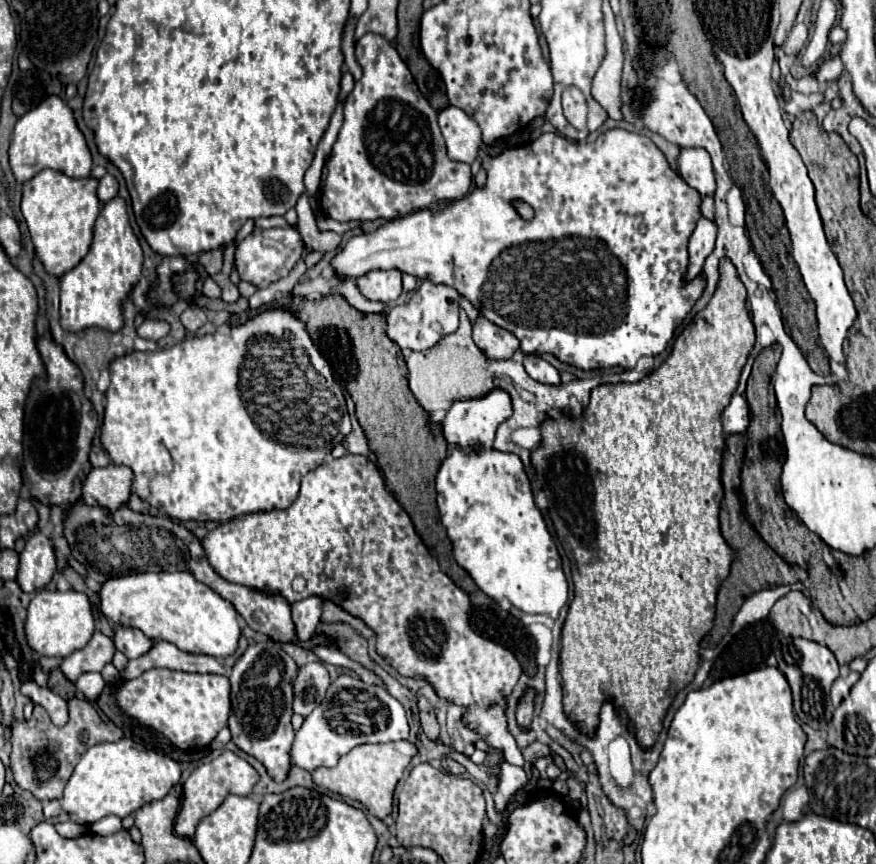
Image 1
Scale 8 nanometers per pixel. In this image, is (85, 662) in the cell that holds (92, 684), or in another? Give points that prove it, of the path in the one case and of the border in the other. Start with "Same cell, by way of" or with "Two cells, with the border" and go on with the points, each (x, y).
Two cells, with the border (75, 683), (83, 674), (89, 672), (101, 673)

